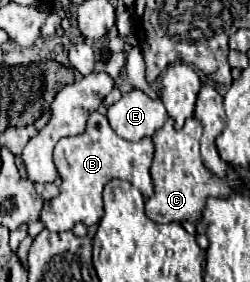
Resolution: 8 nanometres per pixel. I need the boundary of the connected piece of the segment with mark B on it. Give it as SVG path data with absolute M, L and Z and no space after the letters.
M98 111L90 113L86 131L82 135L74 135L74 137L62 137L56 143L54 149L54 163L58 169L58 175L62 179L60 183L60 195L46 201L40 213L40 221L44 223L44 227L48 231L68 231L72 229L76 223L84 223L84 225L94 225L102 219L102 189L110 179L126 179L126 181L138 181L138 191L142 191L142 195L148 199L154 193L154 185L150 179L150 163L152 163L152 155L154 155L154 143L150 137L140 139L136 143L122 139L120 135L114 133L114 129L108 125L106 115L100 115Z

